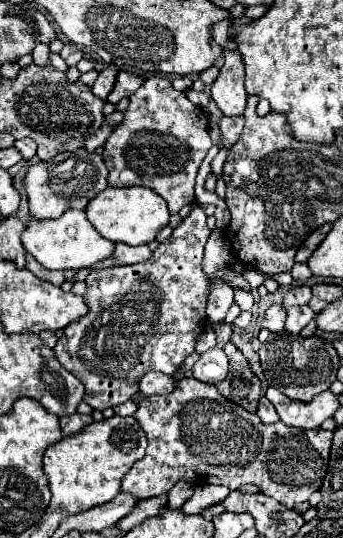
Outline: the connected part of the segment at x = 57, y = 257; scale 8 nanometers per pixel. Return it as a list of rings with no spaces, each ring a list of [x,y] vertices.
[[[69,210],[57,220],[49,222],[29,222],[25,228],[25,234],[21,236],[21,242],[25,250],[45,268],[49,270],[81,270],[91,268],[97,262],[103,262],[109,258],[115,250],[115,244],[107,238],[103,238],[93,224],[87,220],[83,210]]]

